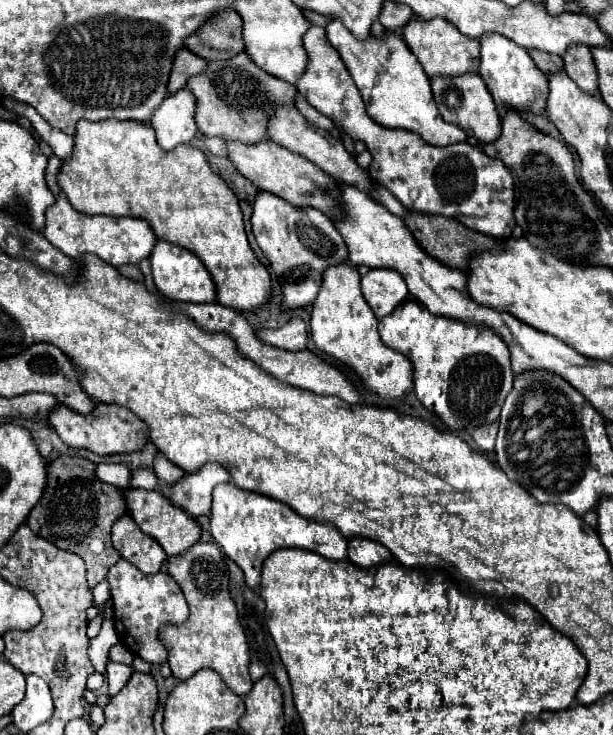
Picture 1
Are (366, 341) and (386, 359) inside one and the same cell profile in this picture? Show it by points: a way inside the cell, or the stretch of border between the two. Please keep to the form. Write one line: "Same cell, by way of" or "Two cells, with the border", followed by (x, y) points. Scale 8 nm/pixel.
Same cell, by way of (375, 349)

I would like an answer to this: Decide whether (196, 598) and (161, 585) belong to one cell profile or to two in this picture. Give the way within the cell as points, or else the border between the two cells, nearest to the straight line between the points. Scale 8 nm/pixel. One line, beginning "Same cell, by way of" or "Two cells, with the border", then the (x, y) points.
Two cells, with the border (164, 569), (177, 582), (189, 605), (188, 620), (185, 620), (182, 624), (166, 623), (159, 628), (159, 640), (167, 651), (166, 662)

